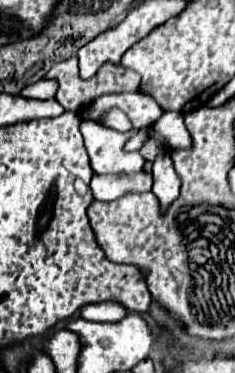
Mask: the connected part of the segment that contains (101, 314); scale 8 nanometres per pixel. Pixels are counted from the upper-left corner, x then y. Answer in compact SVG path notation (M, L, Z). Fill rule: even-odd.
M101 302L101 304L87 304L81 308L81 318L91 322L119 322L127 314L125 308L117 306L115 302Z

